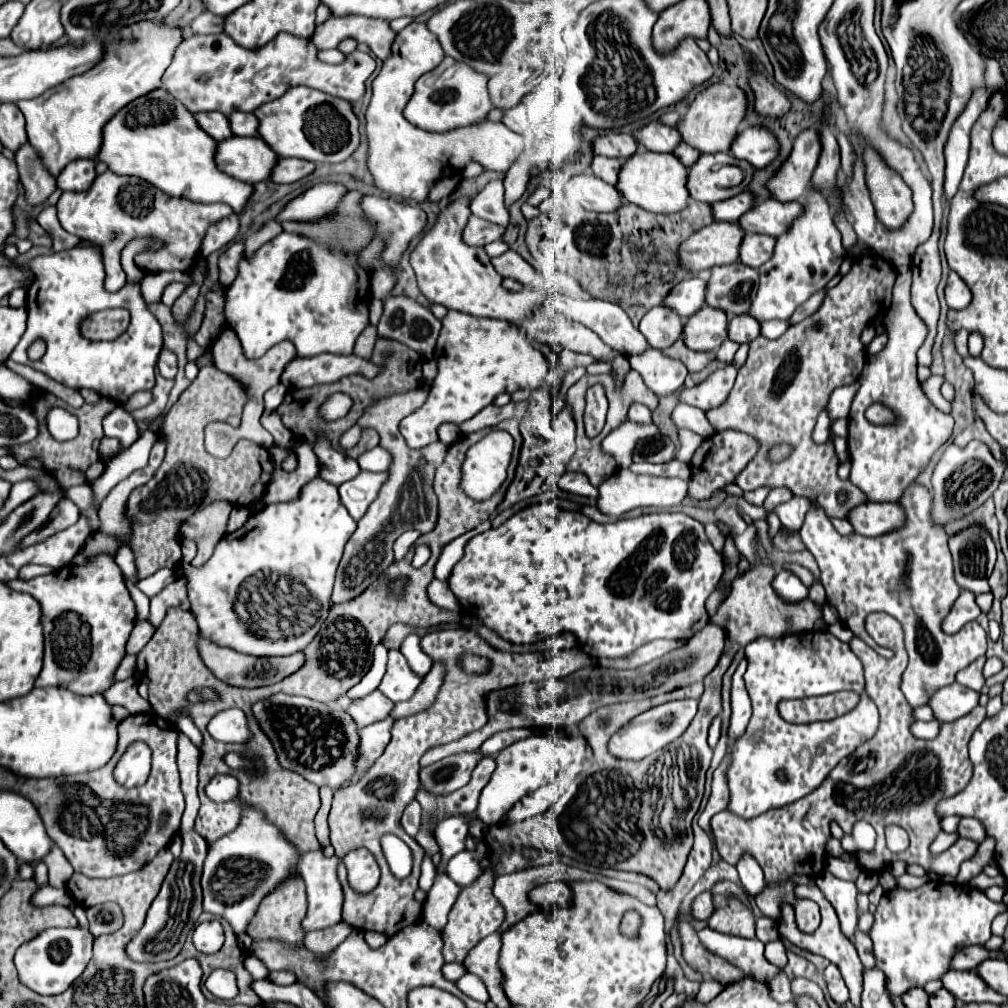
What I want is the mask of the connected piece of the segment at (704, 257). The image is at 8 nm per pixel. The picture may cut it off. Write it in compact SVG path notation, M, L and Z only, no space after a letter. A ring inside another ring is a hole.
M714 222L692 234L680 246L680 262L692 274L698 274L704 268L732 264L738 260L742 238L744 230L738 222Z

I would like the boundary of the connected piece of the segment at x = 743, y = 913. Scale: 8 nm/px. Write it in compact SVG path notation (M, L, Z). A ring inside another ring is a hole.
M730 898L726 908L718 908L710 916L708 926L718 932L724 932L724 934L754 938L754 922L756 922L754 914L744 904Z

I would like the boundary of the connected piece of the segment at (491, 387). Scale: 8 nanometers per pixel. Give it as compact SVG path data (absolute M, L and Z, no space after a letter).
M450 310L442 320L436 360L440 360L438 376L432 382L426 404L400 422L400 432L410 448L422 448L434 442L438 438L436 430L442 422L462 424L474 418L482 408L490 406L498 394L540 388L548 372L548 360L544 354L534 350L526 334L518 332L512 322L470 318L470 314L458 314L458 310Z

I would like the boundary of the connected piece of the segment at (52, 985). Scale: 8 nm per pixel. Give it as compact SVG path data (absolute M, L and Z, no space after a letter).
M88 922L76 928L48 928L16 950L14 962L20 982L38 994L62 994L86 970L92 958L92 948L94 936L88 930Z

